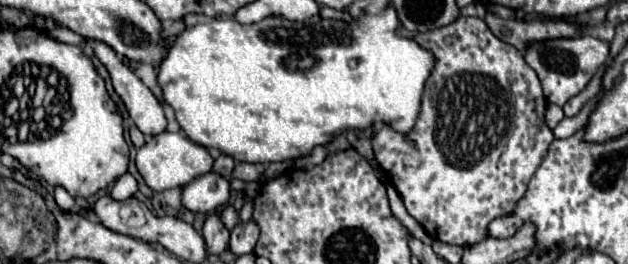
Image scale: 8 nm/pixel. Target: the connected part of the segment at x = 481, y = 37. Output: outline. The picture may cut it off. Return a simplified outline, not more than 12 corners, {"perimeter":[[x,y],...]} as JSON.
{"perimeter":[[478,17],[436,61],[374,159],[458,247],[516,209],[554,133],[524,55]]}

